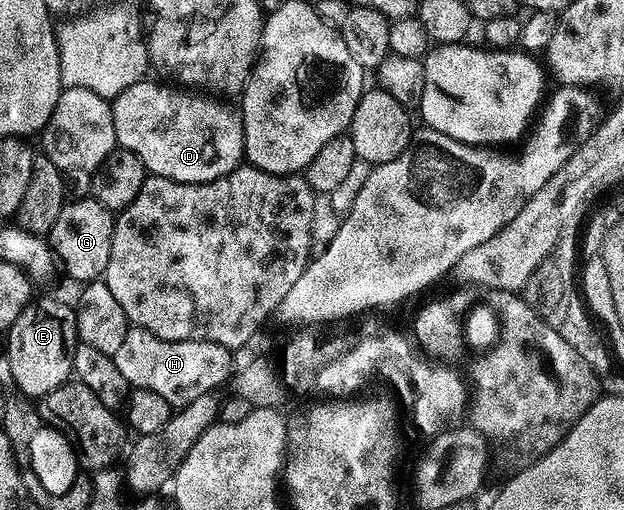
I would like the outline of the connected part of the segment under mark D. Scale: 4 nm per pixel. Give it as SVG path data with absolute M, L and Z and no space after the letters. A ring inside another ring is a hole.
M151 77L140 80L139 83L130 85L129 88L121 92L119 96L110 100L111 112L113 113L113 129L115 130L116 144L122 150L137 153L137 157L141 157L141 161L147 166L148 172L152 175L160 175L166 179L172 179L178 183L208 183L222 175L228 175L234 167L240 166L244 162L243 153L243 117L238 110L235 111L231 107L226 107L223 103L218 103L207 93L200 93L195 89L184 89L182 86L174 85L170 87L167 83L154 83Z

